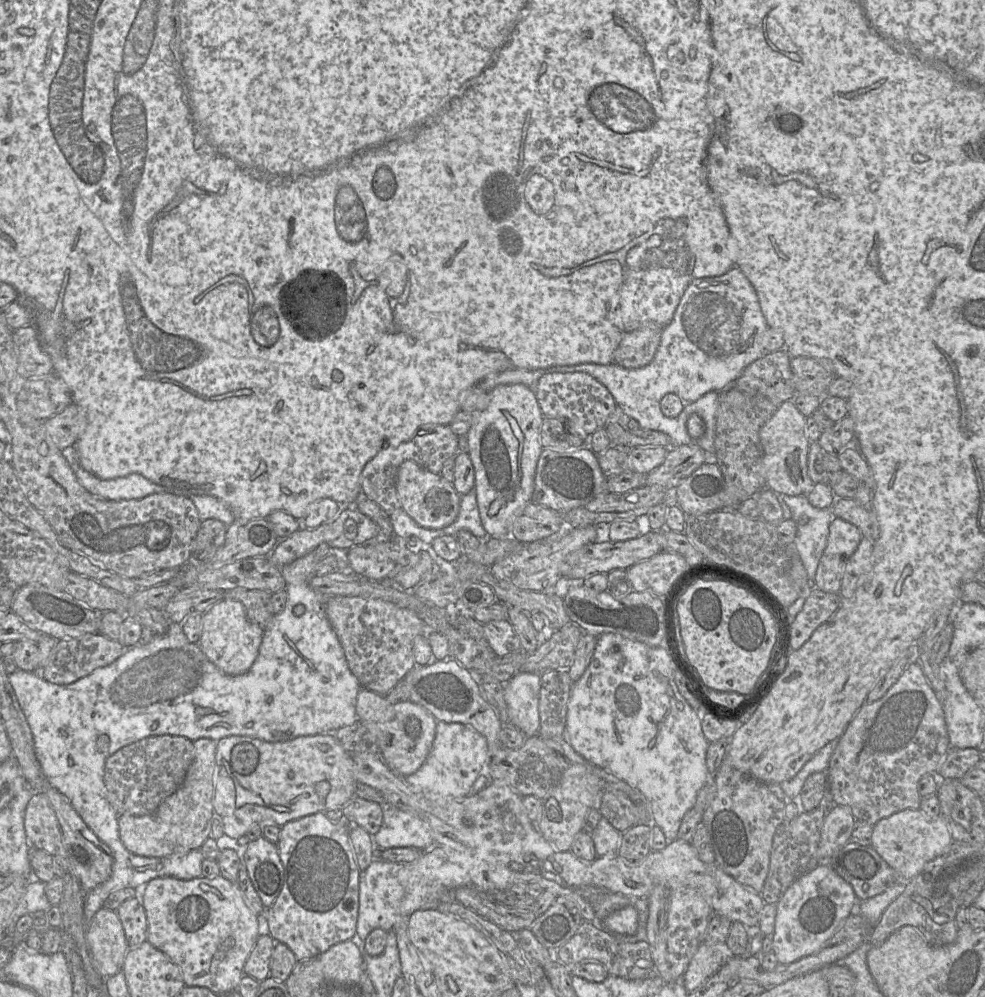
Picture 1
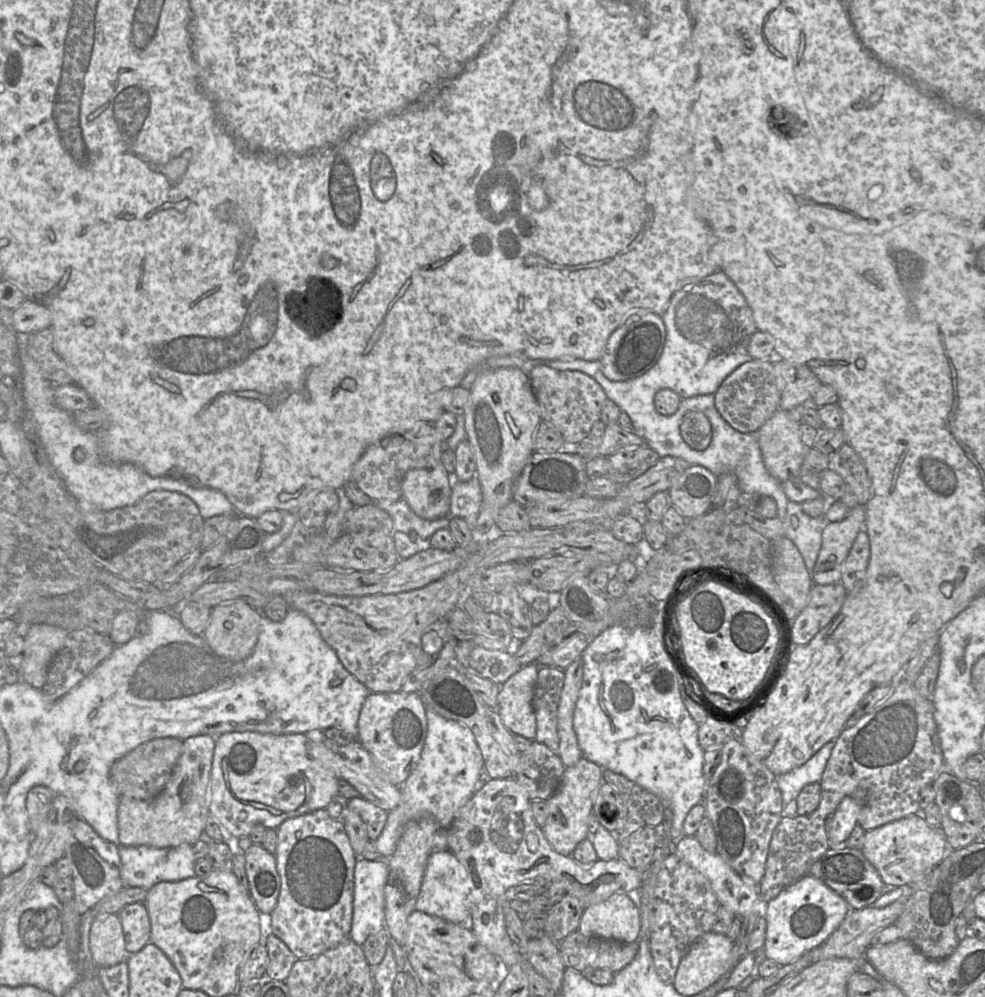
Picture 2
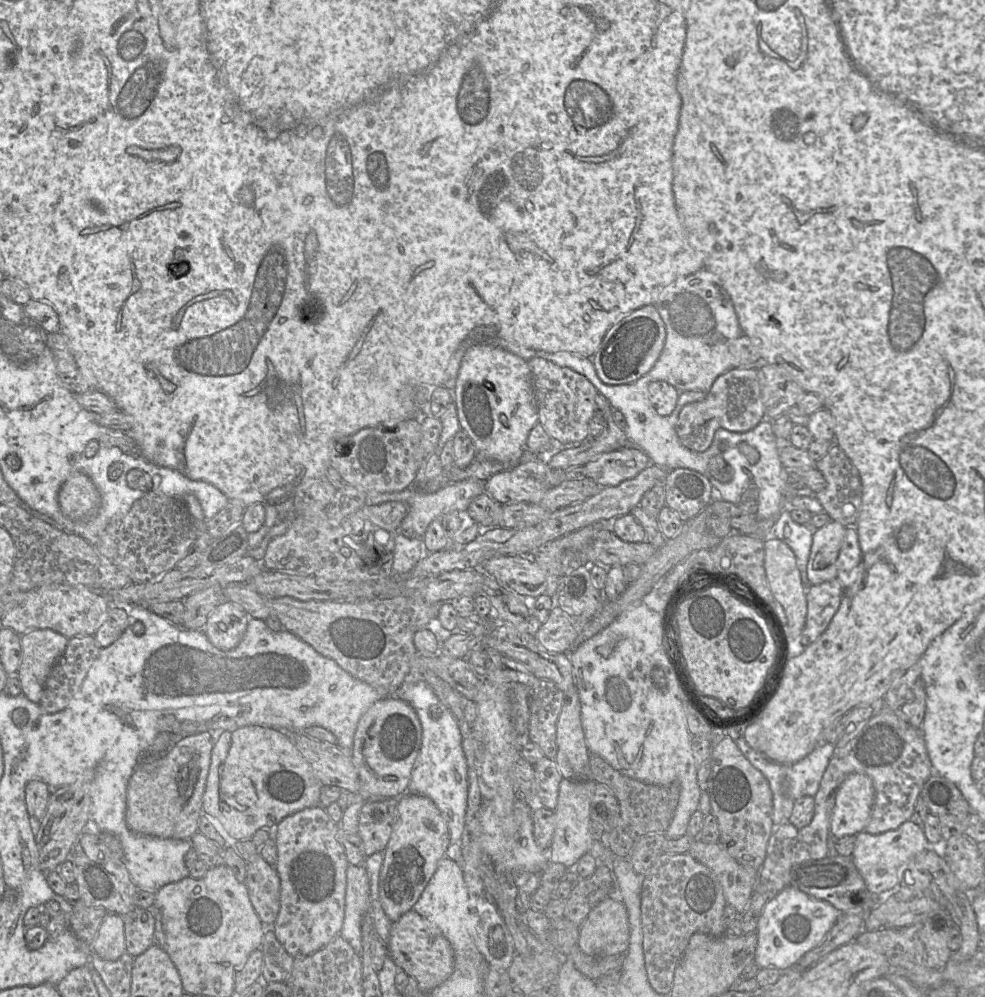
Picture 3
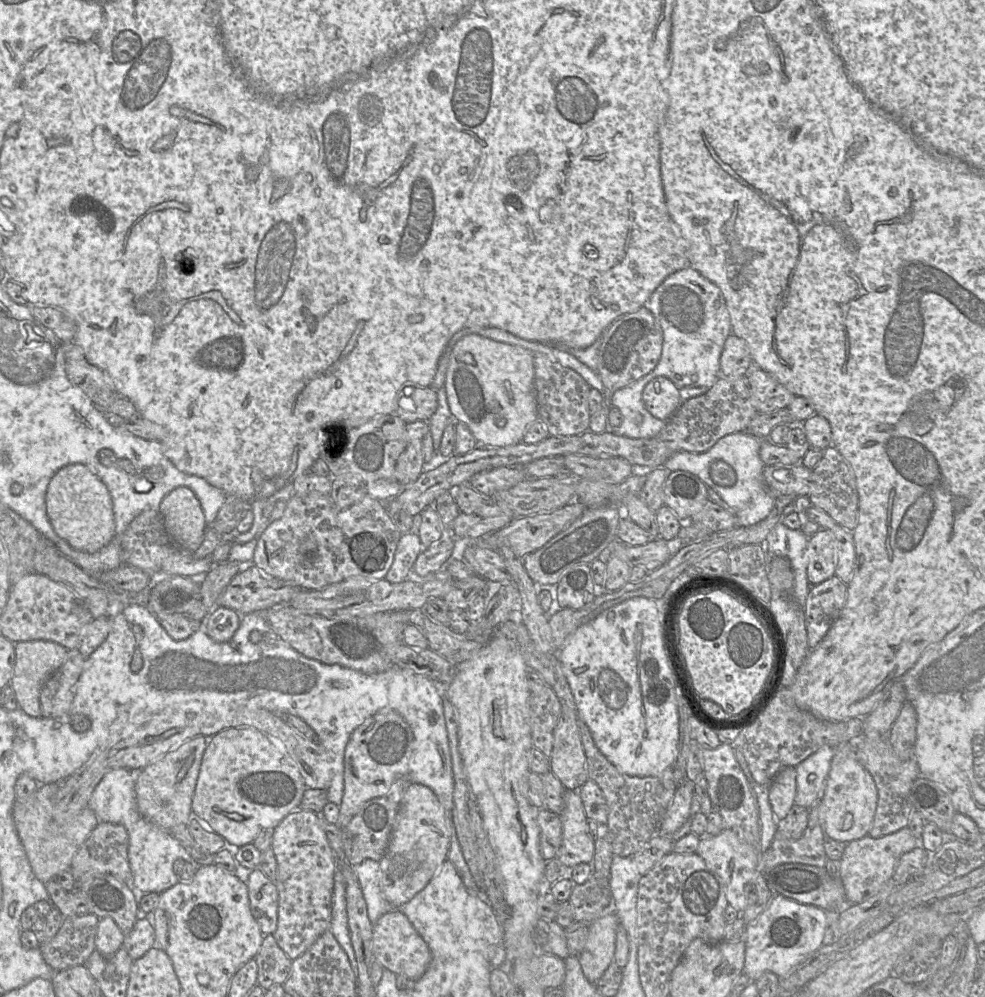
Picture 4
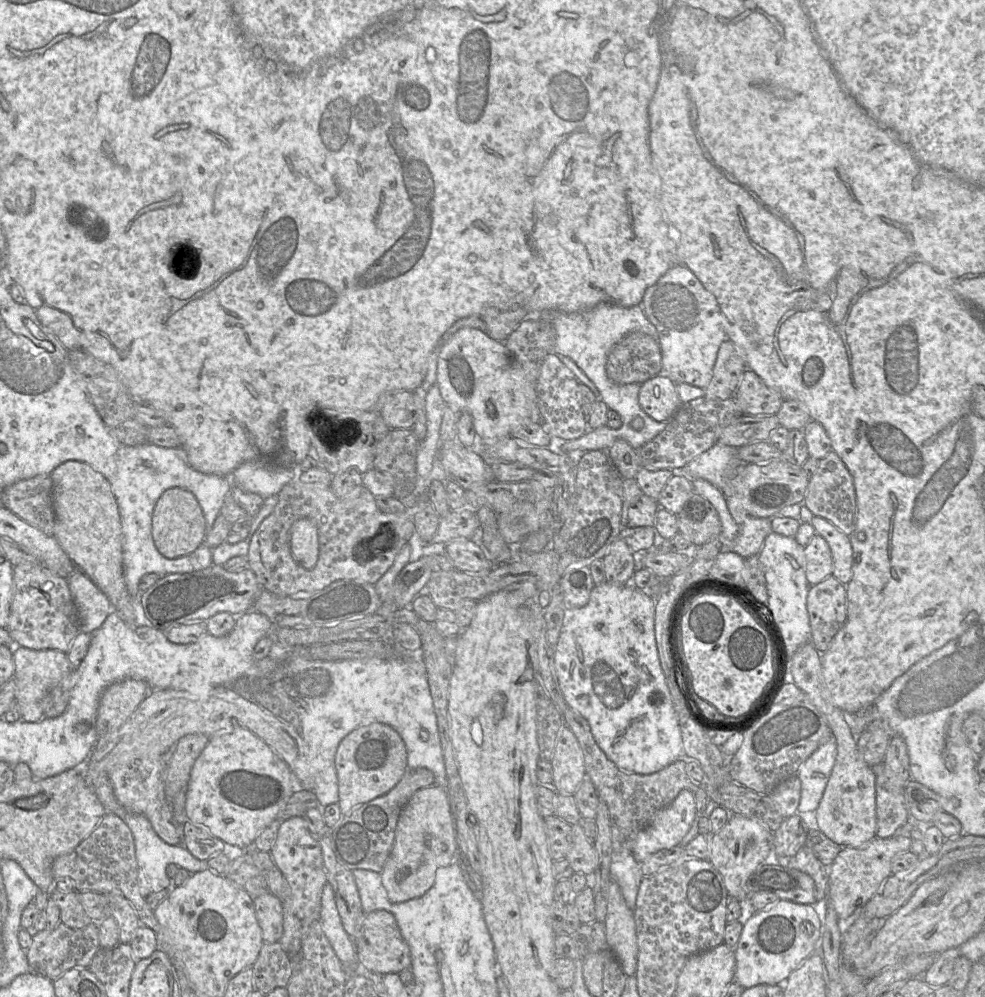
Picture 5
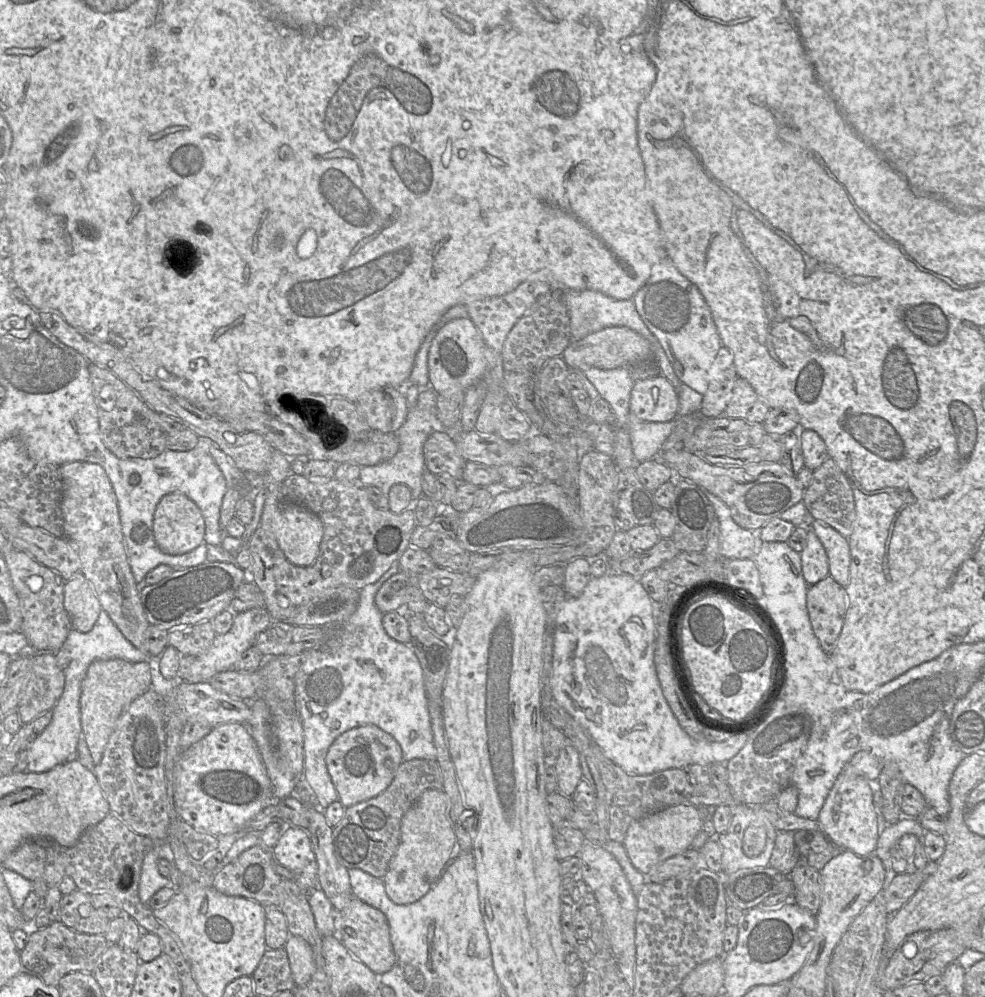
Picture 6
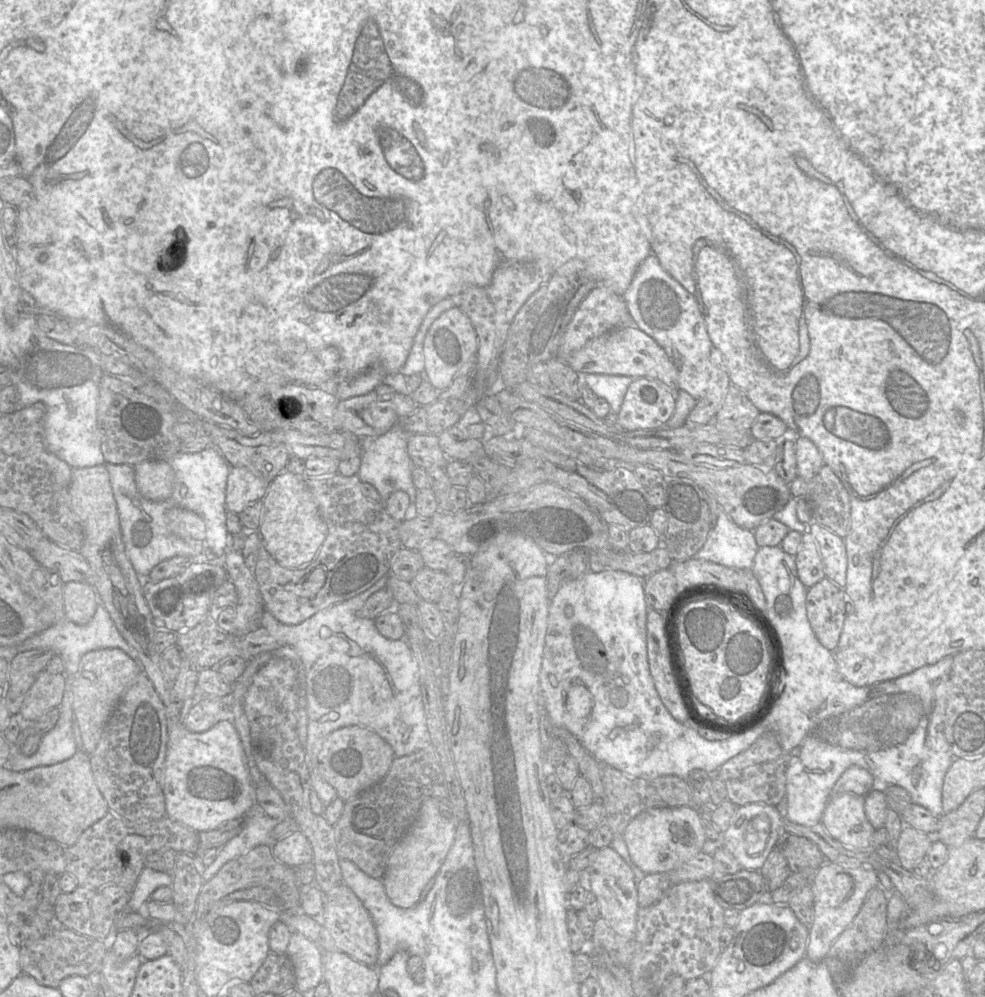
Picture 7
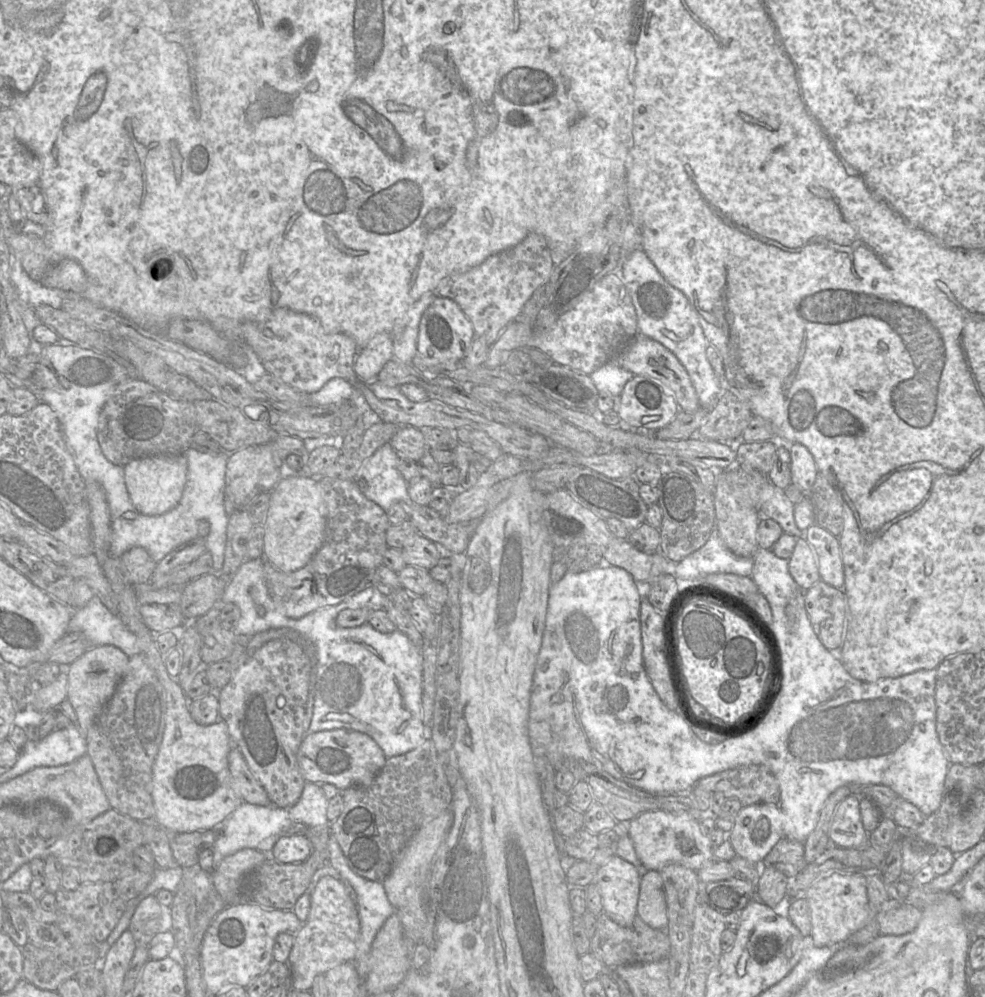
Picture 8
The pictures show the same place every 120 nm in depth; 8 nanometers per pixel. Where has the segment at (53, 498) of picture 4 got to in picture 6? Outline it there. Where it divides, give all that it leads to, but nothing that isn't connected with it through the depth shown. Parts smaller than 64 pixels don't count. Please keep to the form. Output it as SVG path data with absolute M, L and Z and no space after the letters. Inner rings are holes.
M85 461L62 464L60 474L63 481L64 538L80 559L81 573L91 584L102 609L124 637L147 653L145 632L150 624L140 600L141 585L135 581L128 563L117 497L111 481L102 466Z

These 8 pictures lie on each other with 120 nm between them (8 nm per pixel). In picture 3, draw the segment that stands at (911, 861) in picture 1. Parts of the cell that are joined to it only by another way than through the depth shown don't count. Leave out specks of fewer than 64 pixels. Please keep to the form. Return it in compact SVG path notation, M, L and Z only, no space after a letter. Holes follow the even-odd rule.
M907 820L898 828L880 834L860 832L856 834L854 850L851 859L862 876L867 889L876 898L883 898L900 885L898 881L898 868L916 854L932 849L928 842L923 826Z

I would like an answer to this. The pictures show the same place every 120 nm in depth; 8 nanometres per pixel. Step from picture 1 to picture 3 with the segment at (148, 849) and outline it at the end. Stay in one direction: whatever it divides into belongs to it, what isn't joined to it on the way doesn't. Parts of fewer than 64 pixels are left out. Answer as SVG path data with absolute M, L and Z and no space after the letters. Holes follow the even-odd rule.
M210 732L178 738L175 744L160 756L143 756L133 772L127 787L126 823L136 834L175 840L191 840L198 832L202 799L211 763L213 739Z

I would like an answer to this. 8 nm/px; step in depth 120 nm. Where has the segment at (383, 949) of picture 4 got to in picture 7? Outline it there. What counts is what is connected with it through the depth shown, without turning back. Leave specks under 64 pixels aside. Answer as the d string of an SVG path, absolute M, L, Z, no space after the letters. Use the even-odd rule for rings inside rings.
M341 883L325 894L323 913L315 919L326 929L339 951L368 967L376 967L379 941L375 924L361 900L347 885Z

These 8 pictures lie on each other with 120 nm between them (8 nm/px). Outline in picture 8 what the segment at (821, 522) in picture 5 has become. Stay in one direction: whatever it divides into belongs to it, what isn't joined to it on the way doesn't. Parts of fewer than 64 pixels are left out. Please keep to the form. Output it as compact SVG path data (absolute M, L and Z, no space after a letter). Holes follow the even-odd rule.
M817 523L804 531L804 537L816 555L820 579L844 591L845 576L838 537Z

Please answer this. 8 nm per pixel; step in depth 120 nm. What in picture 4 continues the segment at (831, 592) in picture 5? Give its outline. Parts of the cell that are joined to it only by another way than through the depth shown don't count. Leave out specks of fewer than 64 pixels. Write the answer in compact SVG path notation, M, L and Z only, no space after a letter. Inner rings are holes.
M836 575L811 585L804 605L810 649L816 648L840 616L847 598L847 585Z

